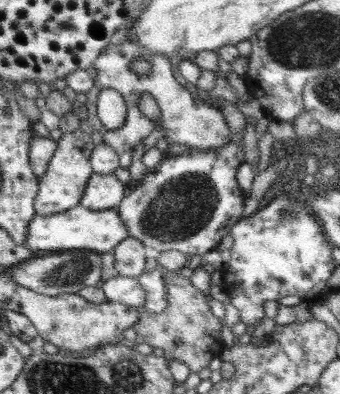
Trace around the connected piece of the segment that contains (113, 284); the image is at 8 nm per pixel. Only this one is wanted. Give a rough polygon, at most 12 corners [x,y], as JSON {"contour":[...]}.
{"contour":[[118,274],[104,281],[107,302],[145,305],[139,279]]}

